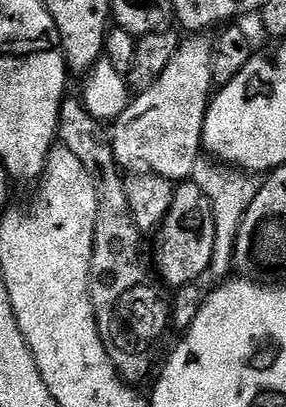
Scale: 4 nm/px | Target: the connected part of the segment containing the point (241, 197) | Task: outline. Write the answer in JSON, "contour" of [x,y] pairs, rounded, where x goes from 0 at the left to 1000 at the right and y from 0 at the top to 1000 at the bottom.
{"contour":[[[720,388],[696,391],[664,442],[724,482],[745,511],[755,590],[745,595],[745,634],[731,671],[762,681],[762,688],[794,686],[808,676],[801,673],[808,663],[815,671],[825,654],[818,639],[822,600],[832,590],[839,550],[850,548],[867,511],[878,509],[881,494],[895,486],[895,472],[909,455],[906,445],[871,425],[797,408],[783,410]]]}

